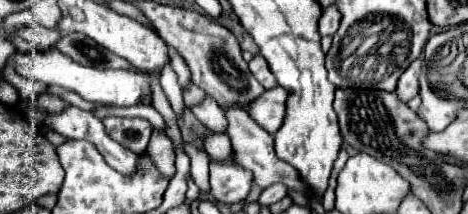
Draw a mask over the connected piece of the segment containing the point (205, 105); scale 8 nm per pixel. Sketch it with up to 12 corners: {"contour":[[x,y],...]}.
{"contour":[[210,95],[192,113],[210,131],[226,131],[226,115]]}

